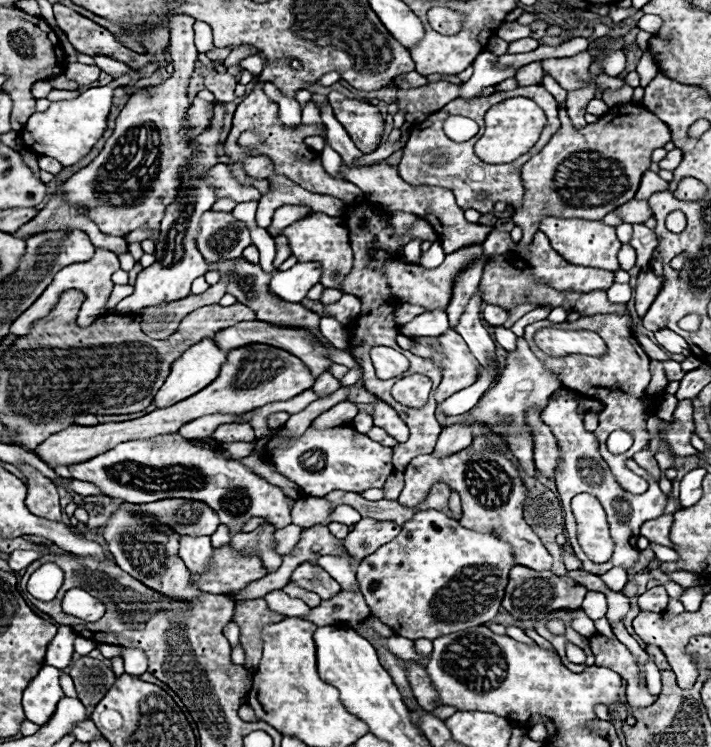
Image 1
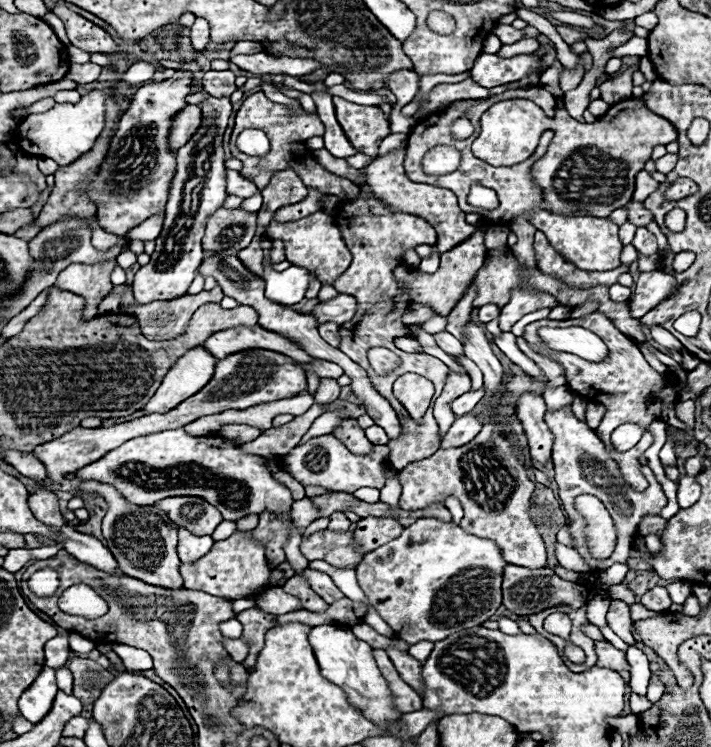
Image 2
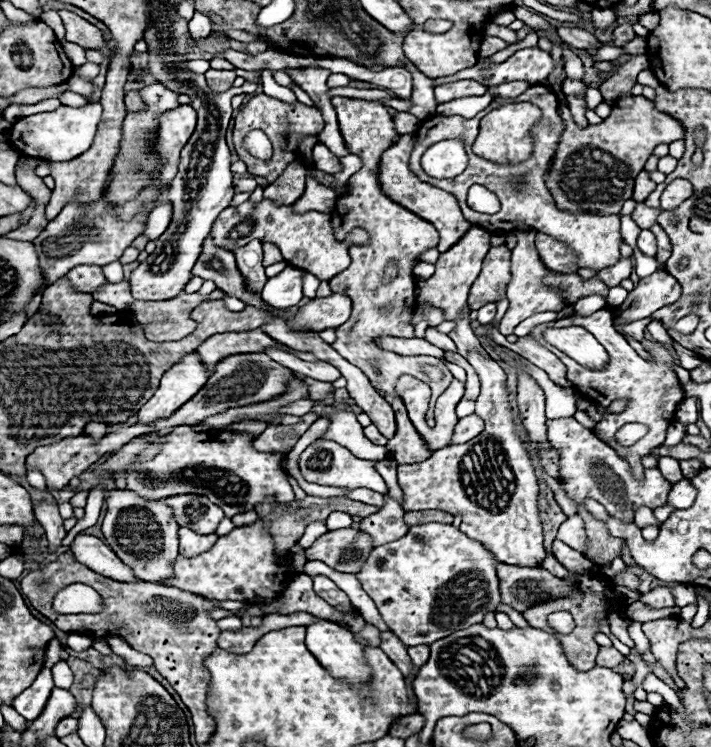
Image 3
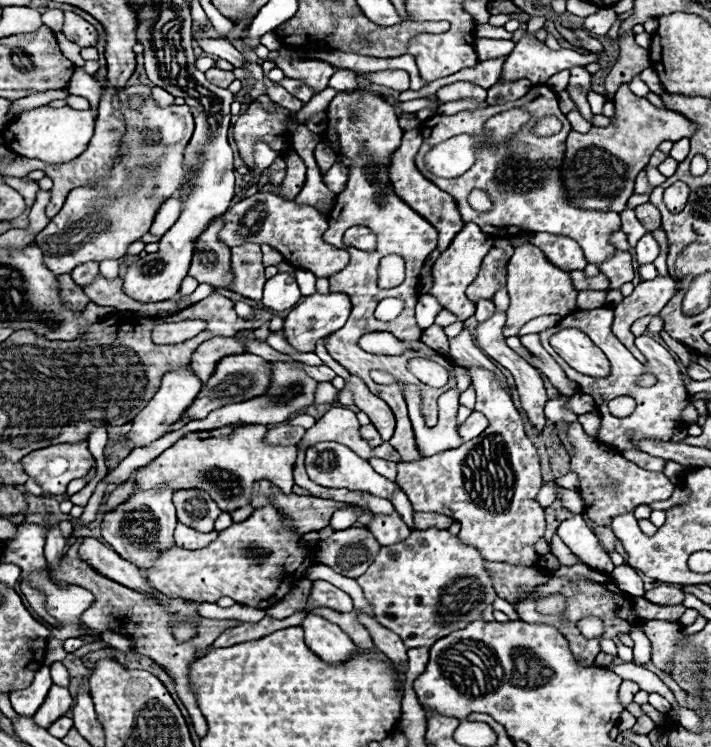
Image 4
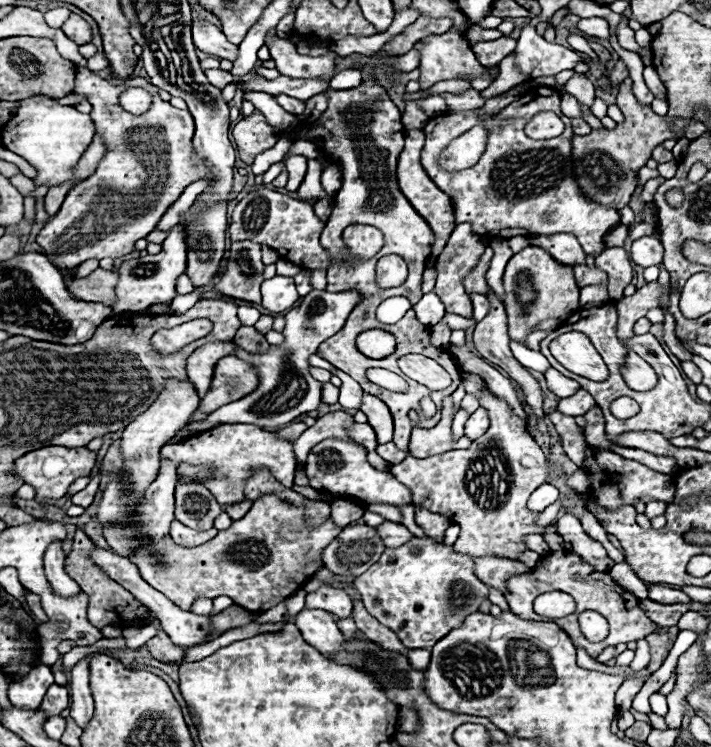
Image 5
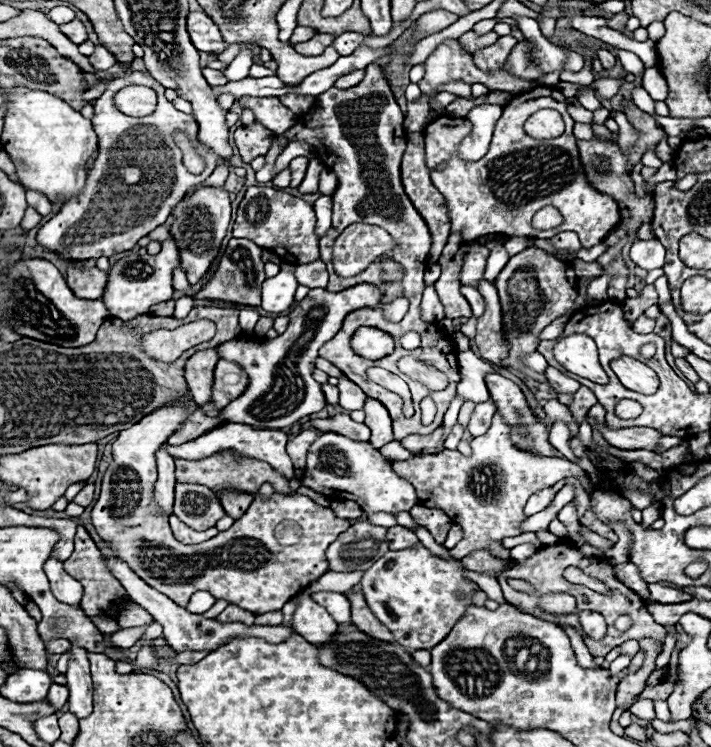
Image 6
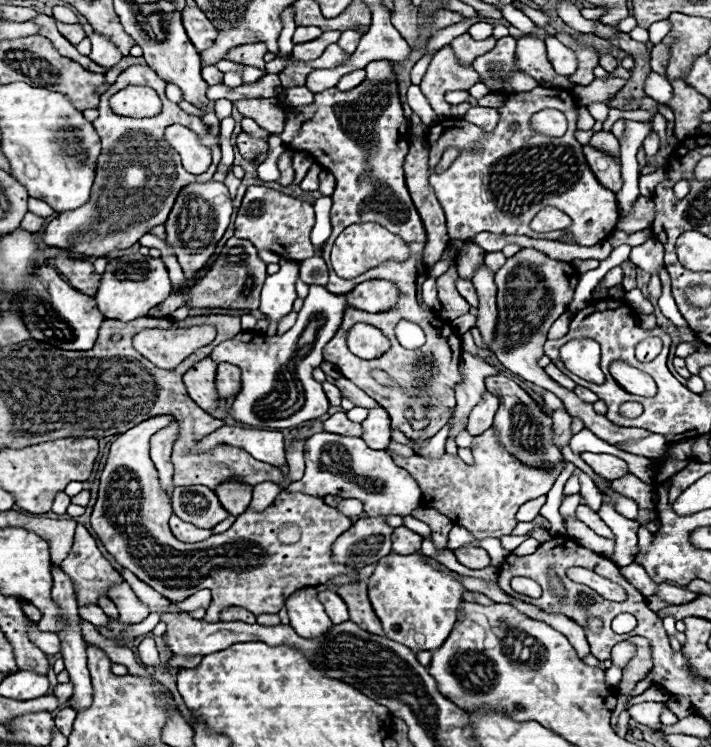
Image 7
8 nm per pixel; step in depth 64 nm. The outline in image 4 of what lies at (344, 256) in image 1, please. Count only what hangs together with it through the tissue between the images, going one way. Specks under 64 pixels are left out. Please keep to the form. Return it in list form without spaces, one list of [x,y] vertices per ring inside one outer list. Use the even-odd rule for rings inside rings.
[[[256,192],[254,196],[248,196],[234,204],[224,214],[224,228],[220,232],[220,240],[228,246],[252,240],[256,240],[256,244],[268,244],[276,248],[294,268],[304,268],[314,272],[316,276],[328,278],[348,264],[348,252],[338,250],[322,240],[326,228],[328,220],[316,208],[300,206],[294,200],[284,200],[272,192]]]

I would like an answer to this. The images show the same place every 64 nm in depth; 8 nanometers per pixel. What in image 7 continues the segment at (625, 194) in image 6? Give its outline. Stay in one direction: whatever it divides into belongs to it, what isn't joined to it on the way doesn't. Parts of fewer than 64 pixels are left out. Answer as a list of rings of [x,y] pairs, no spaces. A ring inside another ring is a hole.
[[[590,144],[584,146],[584,154],[586,154],[586,162],[590,164],[590,168],[592,168],[592,172],[596,174],[598,182],[600,182],[602,186],[606,186],[608,190],[618,192],[618,190],[622,188],[620,164],[618,164],[612,156],[594,150]]]

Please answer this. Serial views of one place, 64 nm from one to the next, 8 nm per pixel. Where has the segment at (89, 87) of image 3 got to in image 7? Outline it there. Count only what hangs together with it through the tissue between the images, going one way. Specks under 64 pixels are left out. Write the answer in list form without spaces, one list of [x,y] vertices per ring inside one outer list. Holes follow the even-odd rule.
[[[130,66],[124,70],[118,80],[100,96],[100,106],[98,106],[98,120],[94,120],[94,128],[98,130],[102,138],[102,154],[98,158],[98,168],[96,168],[96,180],[92,186],[90,200],[70,212],[58,214],[44,230],[42,230],[42,240],[48,246],[58,246],[64,250],[80,252],[84,256],[104,256],[114,248],[130,248],[136,244],[152,226],[164,224],[168,218],[168,212],[182,190],[182,186],[192,184],[192,182],[208,182],[221,160],[221,150],[216,142],[216,134],[208,132],[208,126],[200,116],[184,112],[178,104],[170,102],[164,96],[164,80],[152,72],[148,66]],[[126,86],[148,86],[158,92],[162,98],[162,114],[154,118],[124,118],[116,116],[110,110],[108,98],[116,94],[118,90],[124,90]],[[172,124],[182,124],[190,130],[194,130],[202,142],[212,150],[212,163],[206,172],[200,175],[190,174],[182,168],[182,162],[178,158],[178,152],[170,148],[164,140],[164,130]]]

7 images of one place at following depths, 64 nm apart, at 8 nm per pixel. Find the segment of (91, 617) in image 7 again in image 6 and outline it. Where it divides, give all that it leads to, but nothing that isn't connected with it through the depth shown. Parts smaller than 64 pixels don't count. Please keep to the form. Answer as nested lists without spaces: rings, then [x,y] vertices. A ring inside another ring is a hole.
[[[98,614],[98,616],[94,616],[92,620],[94,620],[94,624],[96,624],[104,634],[114,634],[116,630],[120,630],[120,628],[118,628],[118,622],[112,620],[112,618],[108,618],[106,614]]]

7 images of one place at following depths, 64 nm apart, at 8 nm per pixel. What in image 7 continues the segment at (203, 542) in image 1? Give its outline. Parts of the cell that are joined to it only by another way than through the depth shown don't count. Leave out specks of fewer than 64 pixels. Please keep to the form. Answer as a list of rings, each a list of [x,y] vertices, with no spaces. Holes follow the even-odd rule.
[[[172,514],[172,518],[170,518],[170,528],[172,528],[172,532],[174,532],[174,536],[176,536],[178,540],[190,542],[190,544],[192,544],[192,542],[202,542],[202,540],[206,540],[206,538],[212,536],[210,530],[196,528],[196,526],[190,524],[190,522],[180,520],[176,514]]]

